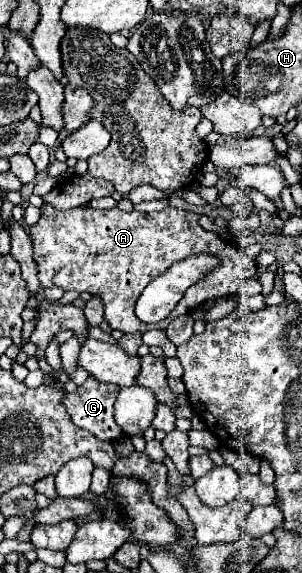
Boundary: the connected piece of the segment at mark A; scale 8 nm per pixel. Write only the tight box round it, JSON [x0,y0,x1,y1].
[30,204,256,332]

